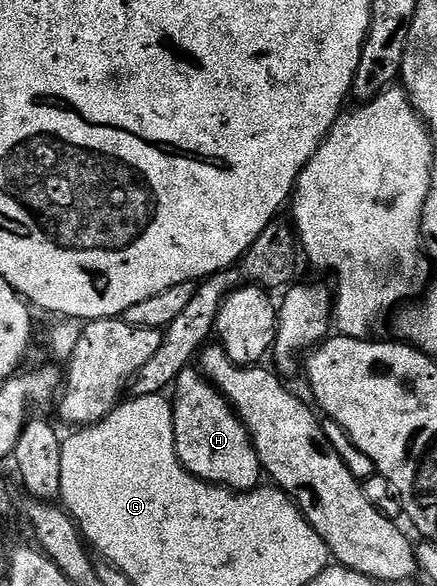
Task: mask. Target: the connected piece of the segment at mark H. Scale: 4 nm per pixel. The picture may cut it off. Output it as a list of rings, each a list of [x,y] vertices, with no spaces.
[[[189,367],[173,386],[173,423],[175,450],[179,462],[195,477],[222,485],[225,489],[246,491],[260,484],[259,456],[247,434],[247,428],[226,397],[203,376],[198,368]]]

